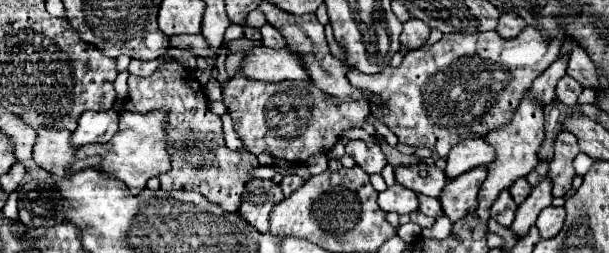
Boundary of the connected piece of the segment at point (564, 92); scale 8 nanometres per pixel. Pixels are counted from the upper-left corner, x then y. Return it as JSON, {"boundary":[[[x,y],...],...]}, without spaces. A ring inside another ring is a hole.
{"boundary":[[[570,76],[560,78],[560,82],[556,86],[556,98],[560,102],[564,102],[564,104],[576,104],[580,92],[582,92],[582,86],[574,78],[570,78]]]}

